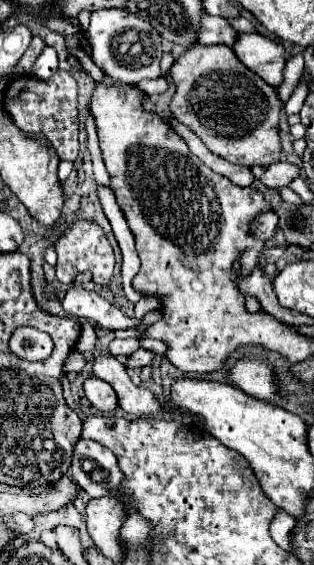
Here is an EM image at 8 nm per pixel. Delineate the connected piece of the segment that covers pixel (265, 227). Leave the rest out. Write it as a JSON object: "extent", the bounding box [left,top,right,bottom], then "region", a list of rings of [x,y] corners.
{"extent":[252,212,278,240],"region":[[[265,212],[260,214],[260,218],[254,222],[252,226],[252,232],[262,238],[262,240],[270,240],[274,238],[276,234],[276,228],[278,228],[278,216],[275,212]]]}

